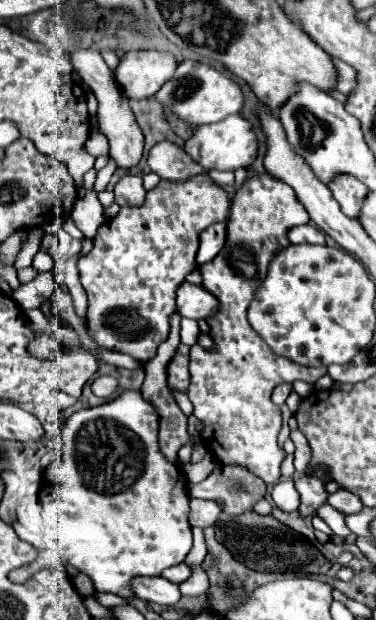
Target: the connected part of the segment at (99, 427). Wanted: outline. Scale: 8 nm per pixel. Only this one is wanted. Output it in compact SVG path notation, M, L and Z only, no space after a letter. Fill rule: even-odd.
M124 391L110 403L74 413L62 431L62 455L48 471L52 483L50 527L42 533L64 551L64 561L86 573L94 589L132 599L130 581L134 577L156 577L166 567L184 561L192 547L188 527L188 491L186 479L172 463L164 459L156 443L156 411L140 399L138 391Z

